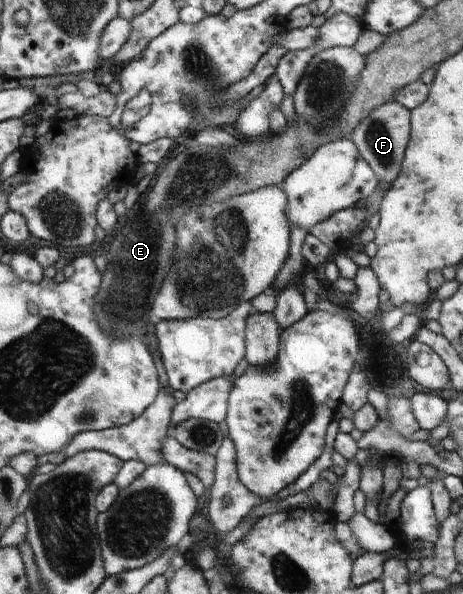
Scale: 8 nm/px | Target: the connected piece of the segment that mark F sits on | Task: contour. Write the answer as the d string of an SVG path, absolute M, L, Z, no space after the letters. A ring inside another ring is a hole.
M397 101L387 103L378 108L378 113L367 116L364 123L359 124L362 127L358 127L358 131L354 131L350 137L383 185L388 184L390 187L390 181L394 181L400 171L404 149L406 149L406 143L411 136L410 114L410 111L406 111L402 105L398 105ZM390 109L392 109L392 113L390 113Z

